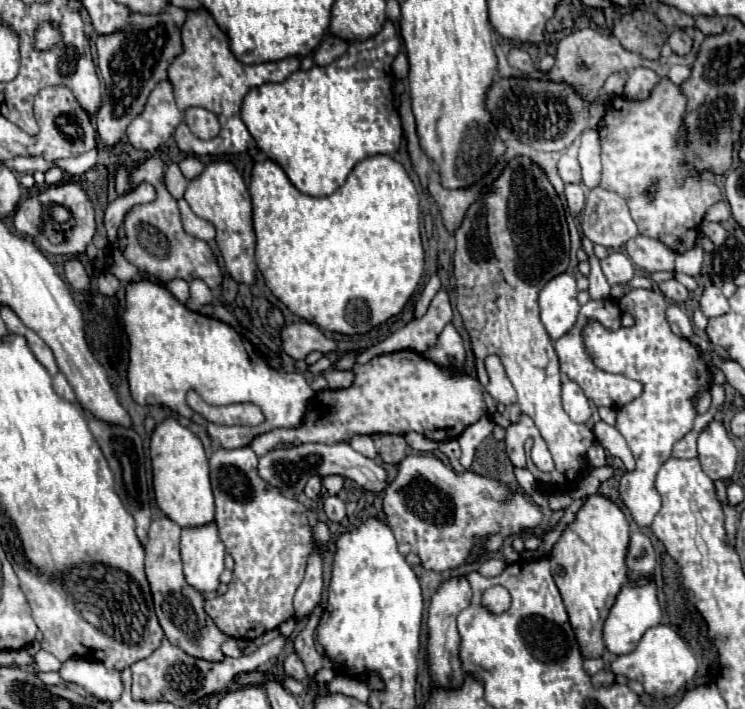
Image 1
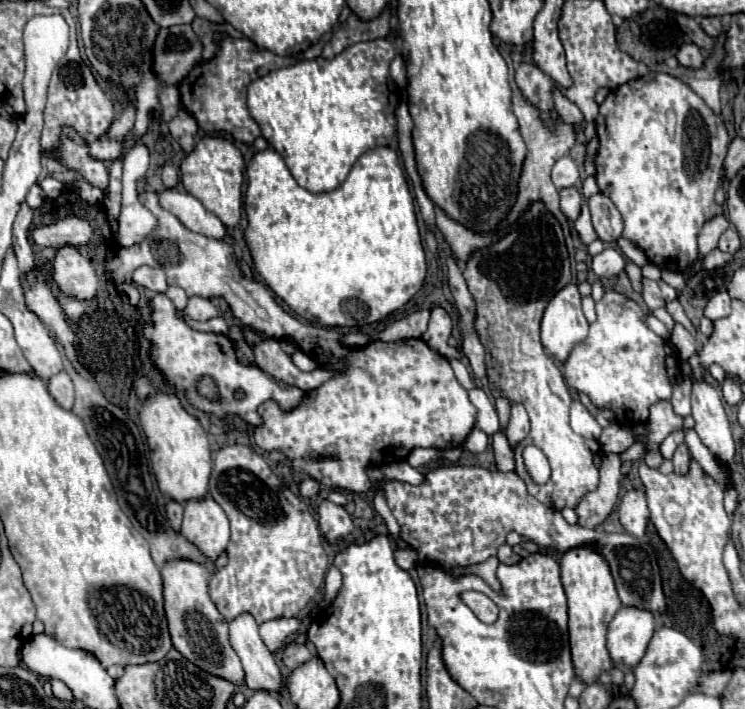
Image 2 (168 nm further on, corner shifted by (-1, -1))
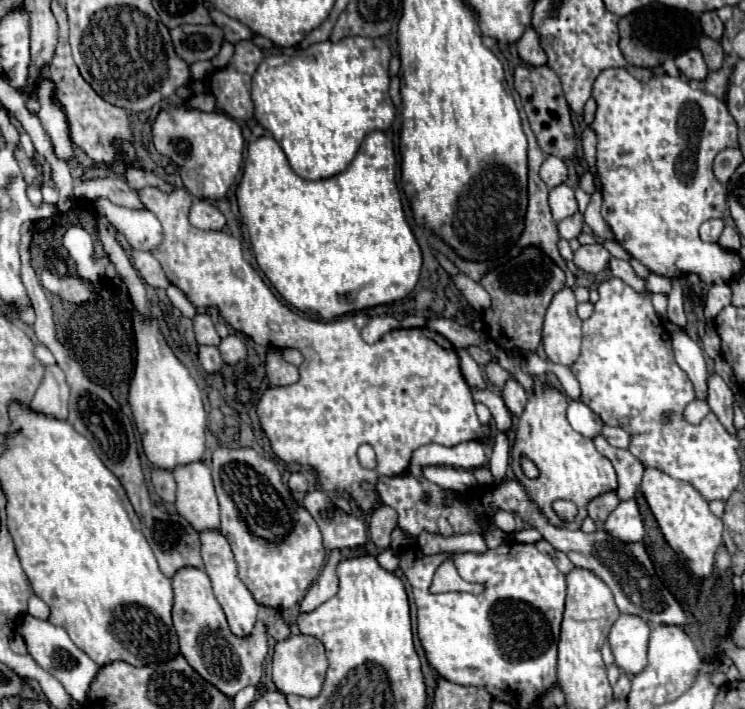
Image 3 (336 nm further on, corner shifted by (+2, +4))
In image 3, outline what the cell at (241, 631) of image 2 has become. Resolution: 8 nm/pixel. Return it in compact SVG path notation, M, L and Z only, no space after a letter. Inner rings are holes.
M202 530L200 532L200 544L202 544L200 552L202 552L204 566L206 566L206 574L212 582L214 596L218 598L218 602L220 602L220 606L228 618L230 630L236 636L248 636L248 632L252 632L252 628L256 624L256 612L258 612L260 604L252 598L246 584L238 578L238 566L236 566L236 560L234 560L234 554L232 554L228 540L218 530Z

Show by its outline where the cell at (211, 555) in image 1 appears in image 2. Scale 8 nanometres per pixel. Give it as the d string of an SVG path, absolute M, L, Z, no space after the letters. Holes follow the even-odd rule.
M211 495L201 501L187 501L181 535L213 563L229 545L227 515Z

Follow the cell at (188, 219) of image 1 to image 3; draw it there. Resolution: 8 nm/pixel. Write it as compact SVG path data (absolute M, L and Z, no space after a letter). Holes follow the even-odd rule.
M194 200L190 210L190 224L202 230L222 230L226 226L224 214L206 200Z

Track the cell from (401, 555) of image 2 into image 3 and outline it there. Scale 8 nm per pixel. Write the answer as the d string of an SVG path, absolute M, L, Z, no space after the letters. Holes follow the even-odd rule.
M384 550L384 552L380 552L378 556L376 556L376 560L378 560L378 564L384 568L384 570L388 570L388 572L394 572L396 568L398 568L398 556L396 556L396 552L392 552L392 550Z

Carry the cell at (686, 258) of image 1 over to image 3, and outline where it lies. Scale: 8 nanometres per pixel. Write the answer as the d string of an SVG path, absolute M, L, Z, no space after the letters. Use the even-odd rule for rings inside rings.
M706 220L700 226L700 238L704 242L718 242L722 230L724 230L724 222L722 220Z

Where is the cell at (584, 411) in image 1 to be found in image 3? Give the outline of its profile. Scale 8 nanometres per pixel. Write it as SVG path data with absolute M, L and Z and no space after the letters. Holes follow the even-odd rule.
M572 400L570 404L568 404L568 422L570 422L570 426L576 430L576 432L580 432L580 434L584 434L584 436L588 436L588 438L594 438L596 434L600 434L600 430L602 430L602 420L600 420L600 416L596 416L586 404L582 404L580 400Z

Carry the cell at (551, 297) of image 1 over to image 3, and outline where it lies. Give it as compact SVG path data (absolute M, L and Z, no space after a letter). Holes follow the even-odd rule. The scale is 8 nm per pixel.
M562 288L550 302L544 330L542 346L550 362L572 366L580 356L582 342L582 320L576 316L574 290Z

